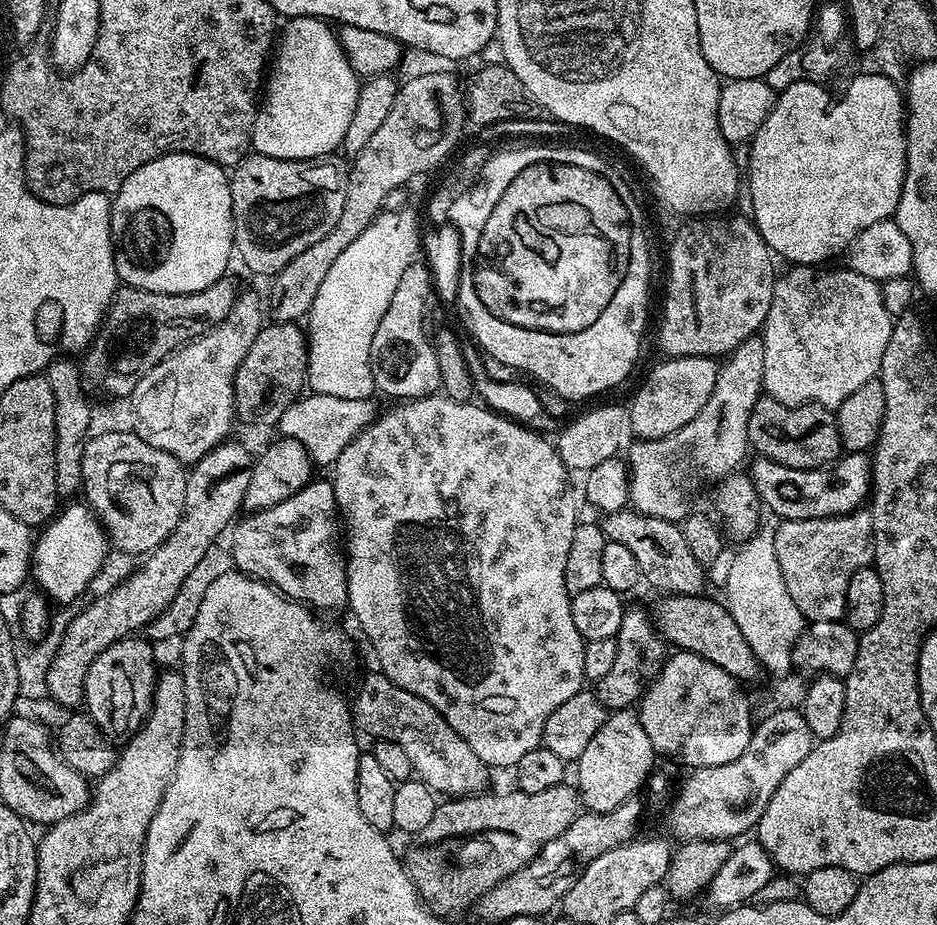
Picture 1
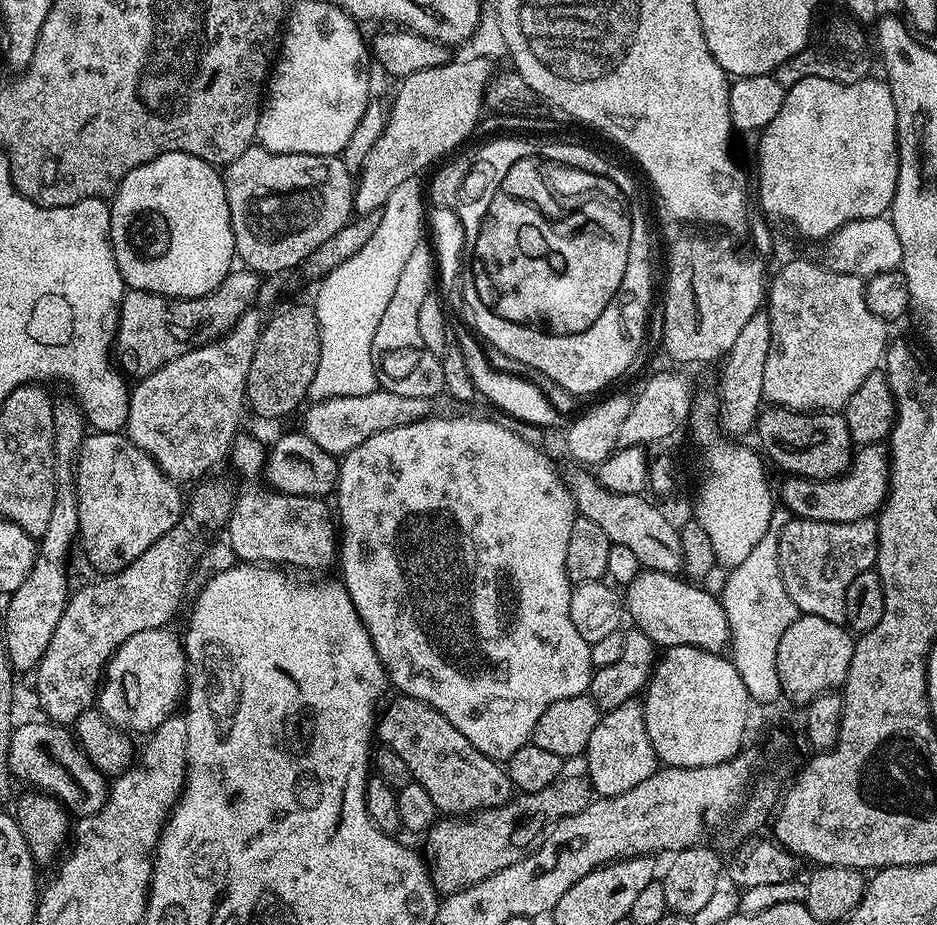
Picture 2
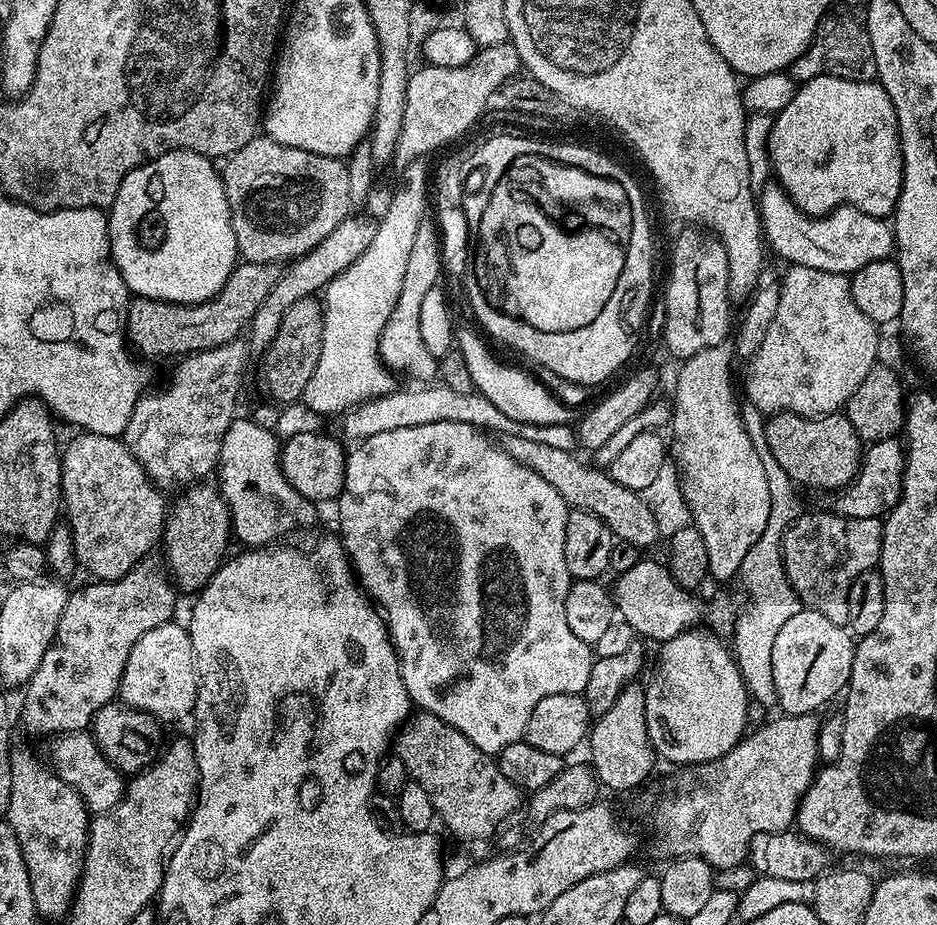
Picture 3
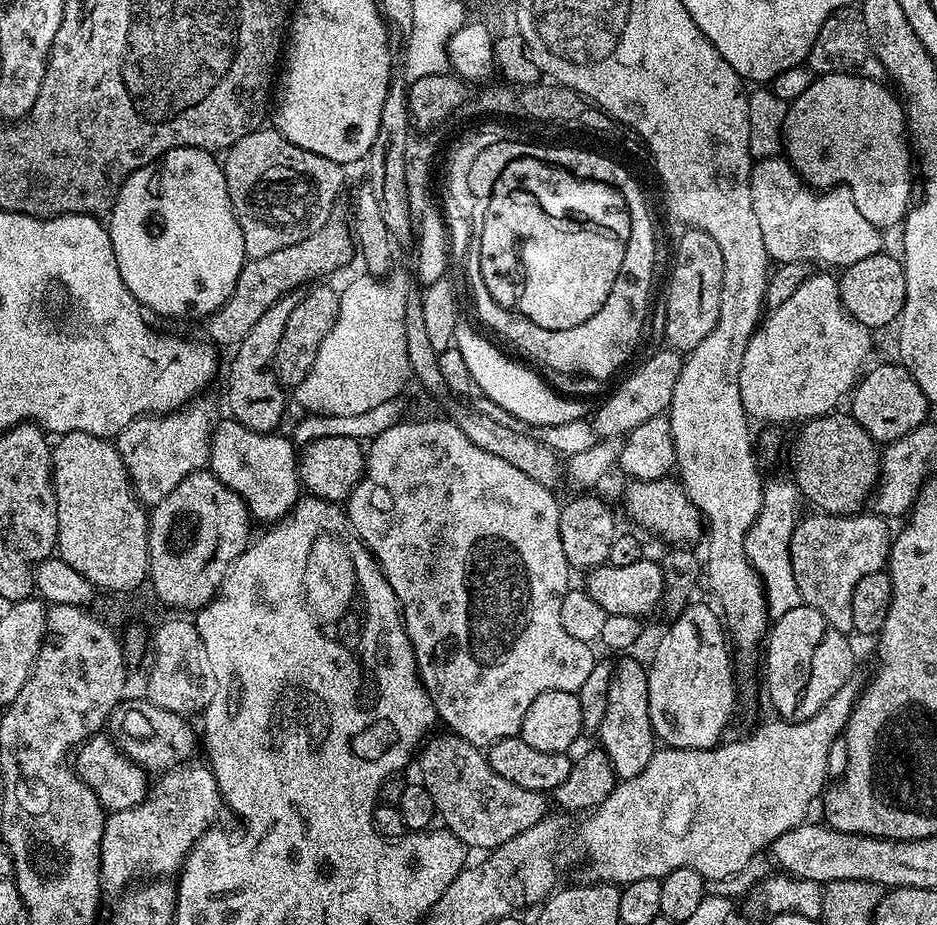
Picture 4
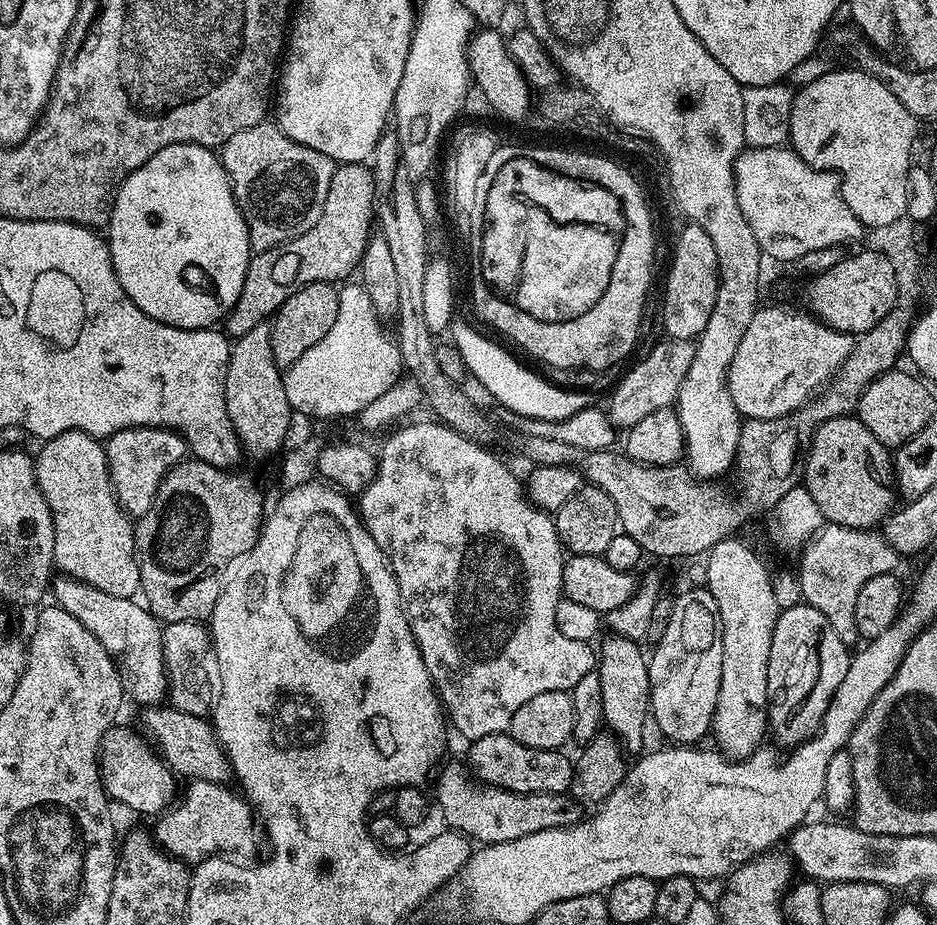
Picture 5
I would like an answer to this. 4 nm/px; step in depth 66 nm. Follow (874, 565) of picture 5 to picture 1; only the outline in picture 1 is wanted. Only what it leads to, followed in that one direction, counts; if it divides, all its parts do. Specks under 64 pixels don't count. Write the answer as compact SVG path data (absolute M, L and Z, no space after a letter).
M857 510L845 516L780 520L774 537L774 549L782 579L805 621L830 622L844 620L846 586L858 570L869 567L872 559L874 526L872 513Z

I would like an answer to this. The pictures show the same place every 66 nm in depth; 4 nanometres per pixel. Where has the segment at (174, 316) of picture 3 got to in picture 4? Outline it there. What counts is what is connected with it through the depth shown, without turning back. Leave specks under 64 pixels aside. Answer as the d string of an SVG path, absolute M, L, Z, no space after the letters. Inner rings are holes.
M330 219L310 238L294 242L294 246L274 250L274 254L266 254L266 258L245 259L238 274L238 282L228 301L203 321L204 332L209 336L205 337L221 349L231 349L240 344L246 334L250 334L250 329L258 323L258 318L262 318L262 314L266 314L266 310L270 310L270 306L274 306L278 298L311 285L321 278L328 278L331 272L346 267L352 256L354 260L354 240L350 235L349 221L344 220ZM302 284L304 285L301 286Z

